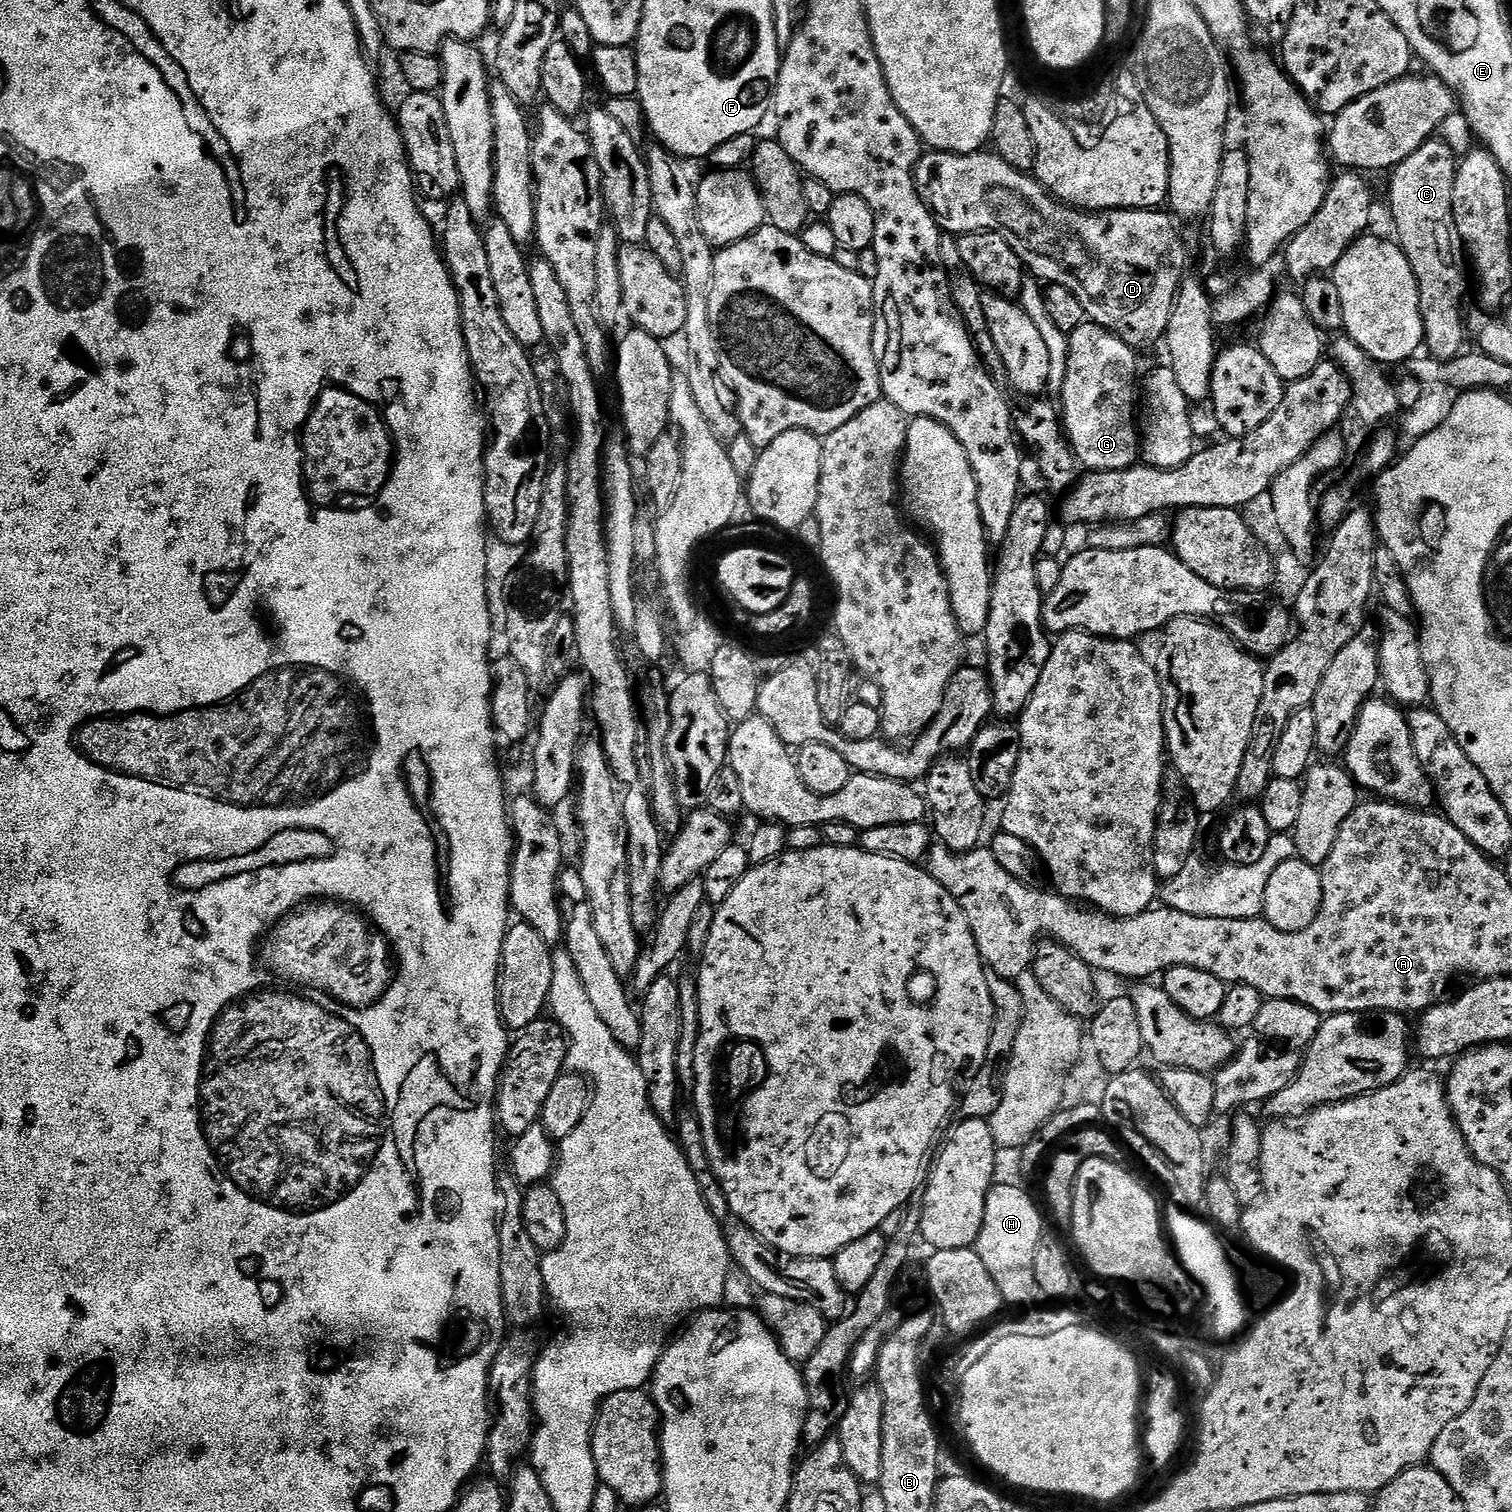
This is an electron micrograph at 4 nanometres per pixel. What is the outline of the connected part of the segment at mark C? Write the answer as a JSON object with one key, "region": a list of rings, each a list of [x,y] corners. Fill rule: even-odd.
{"region":[[[1433,138],[1430,140],[1427,140],[1426,143],[1424,143],[1422,146],[1418,146],[1418,150],[1414,150],[1414,154],[1410,154],[1410,158],[1406,158],[1398,165],[1397,168],[1391,169],[1390,175],[1387,177],[1388,180],[1388,204],[1390,207],[1392,207],[1392,224],[1394,227],[1396,227],[1396,233],[1394,233],[1394,239],[1397,244],[1399,244],[1400,248],[1403,250],[1403,252],[1406,254],[1406,258],[1410,262],[1410,266],[1414,270],[1414,278],[1418,282],[1418,290],[1420,291],[1420,309],[1422,310],[1422,326],[1424,327],[1424,343],[1423,347],[1426,349],[1427,355],[1434,357],[1436,360],[1453,360],[1454,358],[1458,358],[1462,355],[1462,353],[1465,351],[1466,345],[1464,345],[1464,336],[1466,340],[1466,324],[1465,321],[1462,319],[1462,312],[1460,316],[1460,295],[1464,292],[1464,268],[1466,272],[1466,249],[1464,246],[1464,243],[1462,242],[1462,238],[1458,234],[1458,226],[1456,225],[1456,219],[1454,218],[1454,178],[1456,177],[1456,166],[1458,163],[1458,156],[1446,144],[1444,140],[1441,138]]]}

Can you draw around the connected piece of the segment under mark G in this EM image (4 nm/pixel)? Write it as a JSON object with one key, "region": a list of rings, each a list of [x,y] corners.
{"region":[[[1091,322],[1078,326],[1078,330],[1071,332],[1067,340],[1068,369],[1064,372],[1064,385],[1060,388],[1060,404],[1058,403],[1058,408],[1062,413],[1062,428],[1066,433],[1068,443],[1072,446],[1072,453],[1076,455],[1077,461],[1083,467],[1085,464],[1085,469],[1088,472],[1113,472],[1114,470],[1126,470],[1133,467],[1141,459],[1140,430],[1138,427],[1138,376],[1136,378],[1137,349],[1131,344],[1122,342],[1122,338],[1118,338],[1116,333],[1108,331],[1101,324],[1093,324]]]}

